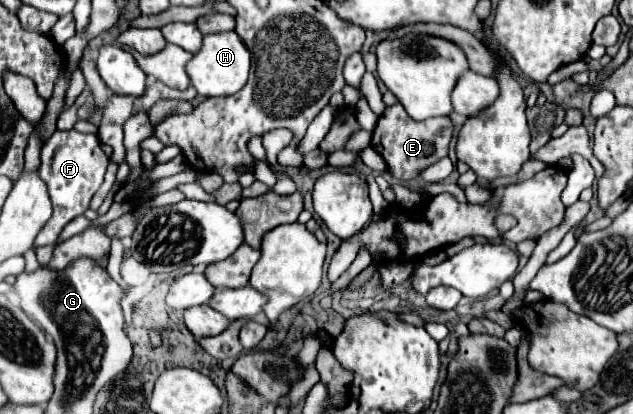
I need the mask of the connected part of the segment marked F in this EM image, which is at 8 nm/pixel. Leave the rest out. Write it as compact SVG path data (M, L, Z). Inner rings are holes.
M56 130L42 146L42 164L40 174L44 174L44 182L50 188L52 198L52 218L44 224L44 228L36 236L36 246L54 244L60 230L76 216L84 214L90 206L92 196L104 180L104 172L108 168L108 156L102 152L102 144L98 134L80 134L76 130Z

